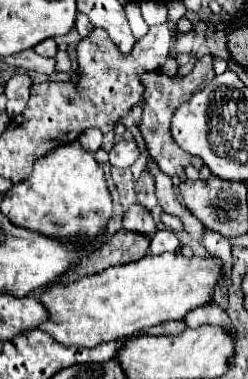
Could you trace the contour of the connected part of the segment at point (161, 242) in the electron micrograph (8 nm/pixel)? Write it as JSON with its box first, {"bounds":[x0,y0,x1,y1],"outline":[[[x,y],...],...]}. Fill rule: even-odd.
{"bounds":[150,229,180,255],"outline":[[[168,229],[156,231],[156,233],[152,235],[150,253],[152,253],[152,255],[160,255],[160,253],[166,253],[166,251],[176,251],[178,245],[180,245],[180,241],[178,241],[178,237],[176,237],[172,231],[168,231]]]}

